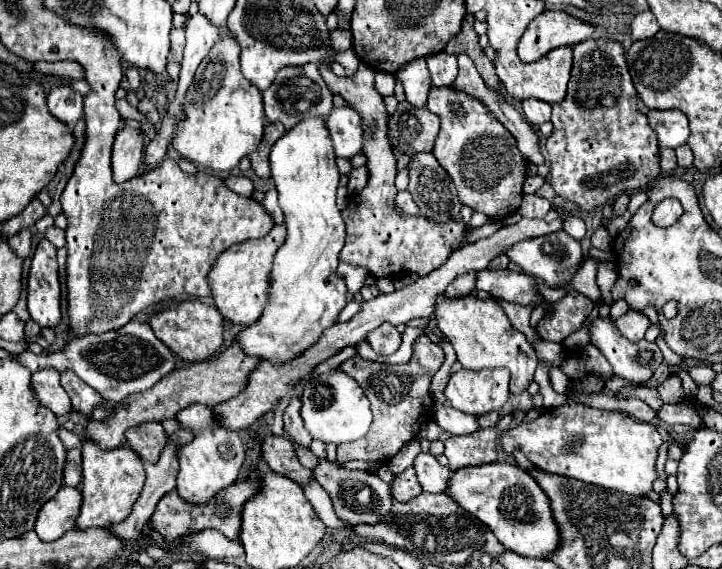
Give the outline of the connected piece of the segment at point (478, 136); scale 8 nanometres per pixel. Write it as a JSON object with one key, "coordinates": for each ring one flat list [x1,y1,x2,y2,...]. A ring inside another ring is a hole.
{"coordinates":[[435,90,429,92,427,108,441,118,441,130,433,146,437,162,451,176,461,204,483,212,489,218,505,218,515,212,523,198,527,162,515,146,507,128,483,106,483,102,441,102]]}

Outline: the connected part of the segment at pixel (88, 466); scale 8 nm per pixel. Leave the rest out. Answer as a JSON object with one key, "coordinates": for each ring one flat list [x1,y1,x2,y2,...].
{"coordinates":[[83,440,81,452,83,452,83,482,81,482,83,504,81,504,81,514,75,520,77,528,79,530,107,528,123,522,131,514,131,508,139,498,145,482,143,460,133,450,127,450,127,446,109,452,109,450,99,450,99,446,87,440]]}

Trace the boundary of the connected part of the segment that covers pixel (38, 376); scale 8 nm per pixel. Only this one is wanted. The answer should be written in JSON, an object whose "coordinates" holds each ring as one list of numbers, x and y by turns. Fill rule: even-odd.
{"coordinates":[[43,368,31,376,31,392,39,398,39,404,47,406,55,416,71,412,71,400,59,384,59,370]]}

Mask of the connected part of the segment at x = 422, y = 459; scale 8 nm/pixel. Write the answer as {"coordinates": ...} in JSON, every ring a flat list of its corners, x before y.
{"coordinates":[[425,452,415,458,413,466,425,492,447,492,451,478,451,470,447,466,441,466,431,454]]}

